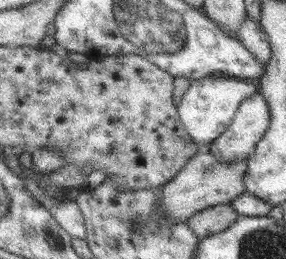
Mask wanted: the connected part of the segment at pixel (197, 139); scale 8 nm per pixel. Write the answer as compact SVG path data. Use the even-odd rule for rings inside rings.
M219 75L192 80L178 104L178 114L185 132L191 136L195 144L210 146L231 124L243 100L253 96L257 90L259 85L255 81L223 78Z

